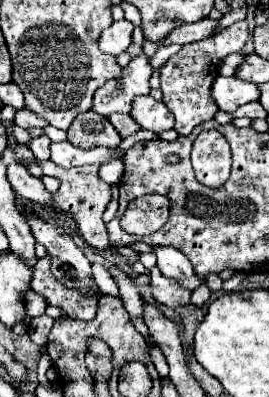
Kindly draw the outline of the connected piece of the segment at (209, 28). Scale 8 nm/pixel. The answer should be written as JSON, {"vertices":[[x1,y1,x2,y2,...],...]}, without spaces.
{"vertices":[[201,19,195,23,183,23,179,25,179,29,173,29,173,33,169,33,169,37,165,37,165,41,159,41,159,45,173,45,173,43,193,43,193,41,201,41,207,39,213,31,215,31,217,23,211,19]]}

